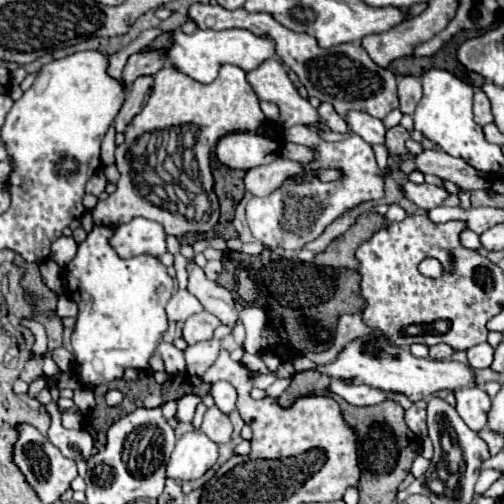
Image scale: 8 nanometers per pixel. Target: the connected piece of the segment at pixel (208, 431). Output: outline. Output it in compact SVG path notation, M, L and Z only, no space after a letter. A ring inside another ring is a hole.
M216 406L208 408L208 412L204 414L204 422L202 422L200 430L216 444L226 444L232 436L232 424L230 424L228 416L222 414Z

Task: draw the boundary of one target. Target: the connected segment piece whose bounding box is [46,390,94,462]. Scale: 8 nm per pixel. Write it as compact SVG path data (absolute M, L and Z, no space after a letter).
M50 390L52 398L54 398L54 404L48 404L46 410L50 412L50 418L52 418L52 424L50 424L50 430L48 430L48 440L70 460L88 460L90 454L92 454L92 436L86 432L86 430L66 430L62 424L60 424L60 412L58 412L58 406L56 406L56 400L58 400L58 390Z

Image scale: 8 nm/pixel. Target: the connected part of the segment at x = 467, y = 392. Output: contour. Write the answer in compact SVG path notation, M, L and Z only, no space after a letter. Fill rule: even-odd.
M478 386L462 388L454 396L456 396L454 408L460 414L460 418L466 422L466 426L470 426L470 430L480 432L486 426L486 414L490 410L490 396Z

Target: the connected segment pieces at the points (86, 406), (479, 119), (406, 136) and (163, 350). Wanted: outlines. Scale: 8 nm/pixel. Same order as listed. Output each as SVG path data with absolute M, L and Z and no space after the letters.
M76 388L74 390L74 402L76 402L76 406L80 408L80 410L92 410L94 408L94 394L92 394L92 390L90 388Z
M476 90L474 94L474 122L480 126L486 126L492 122L492 112L490 112L490 100L482 90Z
M392 126L386 130L386 140L384 140L384 146L388 150L388 154L392 158L400 158L400 156L406 156L408 154L408 148L406 148L406 140L410 140L410 132L404 128L404 126Z
M160 342L158 348L156 348L156 354L164 360L164 366L166 366L166 372L168 374L182 374L186 364L184 364L184 354L182 350L178 350L176 346L168 344L168 342Z

